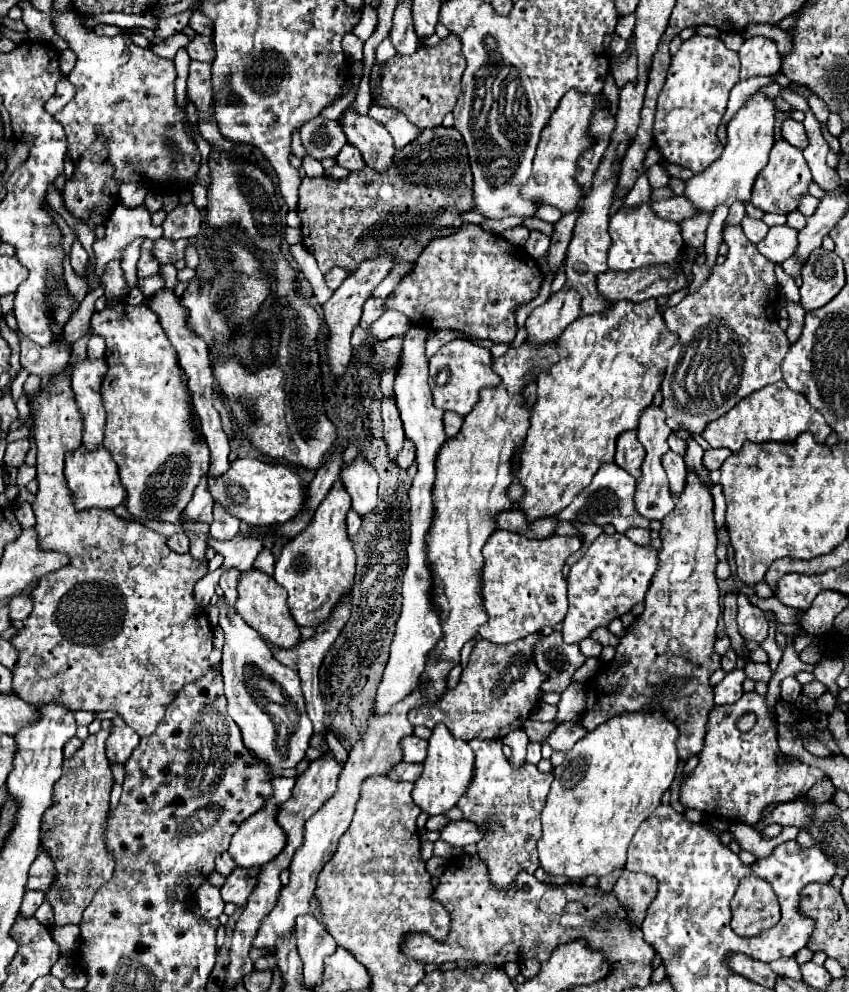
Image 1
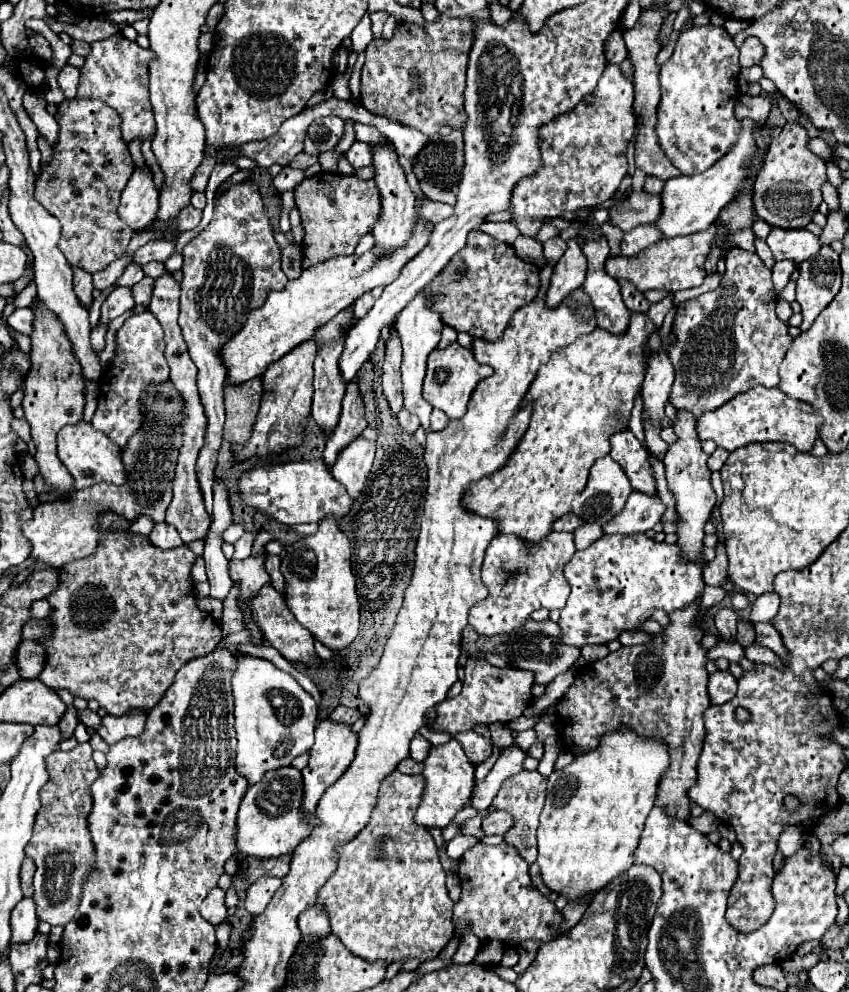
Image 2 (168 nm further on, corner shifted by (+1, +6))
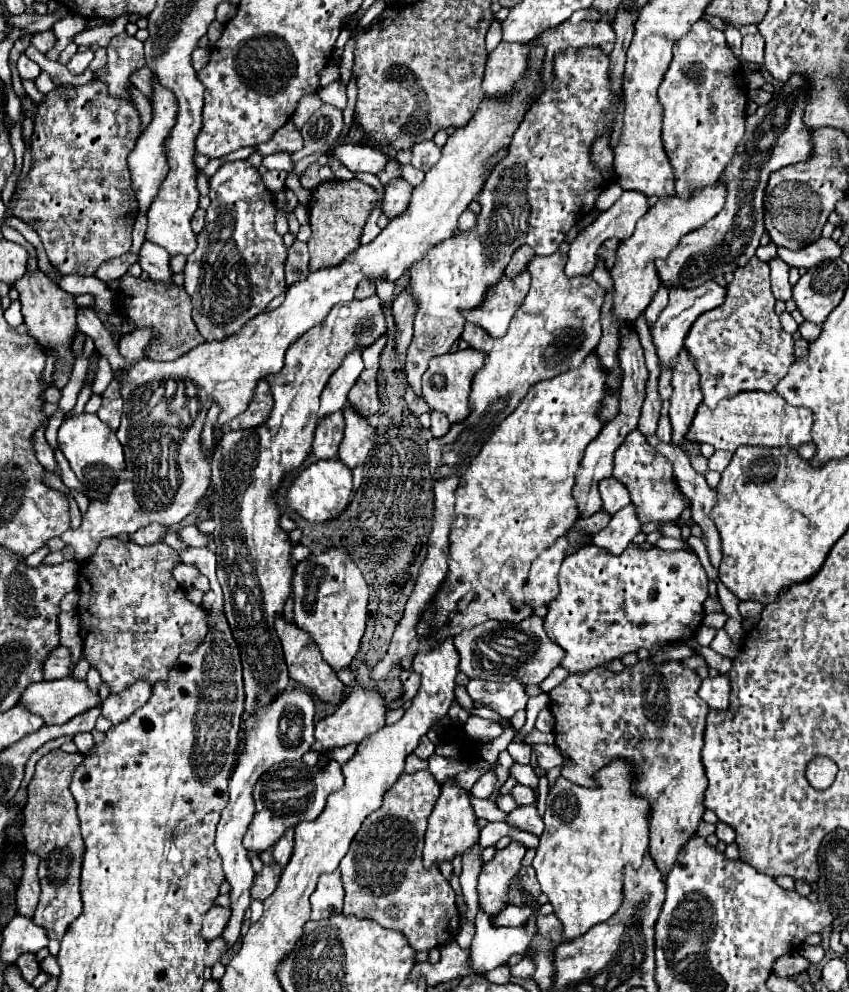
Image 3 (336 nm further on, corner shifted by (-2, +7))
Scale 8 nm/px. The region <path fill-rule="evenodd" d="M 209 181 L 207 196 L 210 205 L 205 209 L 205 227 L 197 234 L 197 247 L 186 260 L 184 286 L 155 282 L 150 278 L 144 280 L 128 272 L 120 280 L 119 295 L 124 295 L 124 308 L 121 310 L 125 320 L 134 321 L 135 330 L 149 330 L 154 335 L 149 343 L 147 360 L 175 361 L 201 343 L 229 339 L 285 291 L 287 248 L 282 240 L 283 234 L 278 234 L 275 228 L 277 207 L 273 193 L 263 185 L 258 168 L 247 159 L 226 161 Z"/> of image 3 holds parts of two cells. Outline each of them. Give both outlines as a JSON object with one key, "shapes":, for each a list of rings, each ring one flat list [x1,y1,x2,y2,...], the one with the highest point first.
{"shapes":[[[247,159,226,161,222,163,222,166,217,169,216,173,209,178,209,181,210,191,207,196,210,199,210,205,208,209,205,209,205,227,203,231,197,234,197,247,194,253,188,255,183,269,184,289,187,291,187,294,190,295,193,305,192,319,199,333,206,339,206,342,229,339,230,336,240,330,250,319,264,312,267,308,266,306,269,305,268,303,285,291,285,261,287,259,287,248,284,244,284,240,282,240,283,234,278,234,275,228,277,207,275,207,273,193,263,185,263,179,260,173,258,173,258,168,252,166]],[[127,272,120,280,119,295,124,295,124,308,121,310,125,320,134,321,135,330,149,330,154,335,149,343,147,360,175,361,193,347,206,342,192,319,192,300,184,286,155,282,150,278,144,280]]]}

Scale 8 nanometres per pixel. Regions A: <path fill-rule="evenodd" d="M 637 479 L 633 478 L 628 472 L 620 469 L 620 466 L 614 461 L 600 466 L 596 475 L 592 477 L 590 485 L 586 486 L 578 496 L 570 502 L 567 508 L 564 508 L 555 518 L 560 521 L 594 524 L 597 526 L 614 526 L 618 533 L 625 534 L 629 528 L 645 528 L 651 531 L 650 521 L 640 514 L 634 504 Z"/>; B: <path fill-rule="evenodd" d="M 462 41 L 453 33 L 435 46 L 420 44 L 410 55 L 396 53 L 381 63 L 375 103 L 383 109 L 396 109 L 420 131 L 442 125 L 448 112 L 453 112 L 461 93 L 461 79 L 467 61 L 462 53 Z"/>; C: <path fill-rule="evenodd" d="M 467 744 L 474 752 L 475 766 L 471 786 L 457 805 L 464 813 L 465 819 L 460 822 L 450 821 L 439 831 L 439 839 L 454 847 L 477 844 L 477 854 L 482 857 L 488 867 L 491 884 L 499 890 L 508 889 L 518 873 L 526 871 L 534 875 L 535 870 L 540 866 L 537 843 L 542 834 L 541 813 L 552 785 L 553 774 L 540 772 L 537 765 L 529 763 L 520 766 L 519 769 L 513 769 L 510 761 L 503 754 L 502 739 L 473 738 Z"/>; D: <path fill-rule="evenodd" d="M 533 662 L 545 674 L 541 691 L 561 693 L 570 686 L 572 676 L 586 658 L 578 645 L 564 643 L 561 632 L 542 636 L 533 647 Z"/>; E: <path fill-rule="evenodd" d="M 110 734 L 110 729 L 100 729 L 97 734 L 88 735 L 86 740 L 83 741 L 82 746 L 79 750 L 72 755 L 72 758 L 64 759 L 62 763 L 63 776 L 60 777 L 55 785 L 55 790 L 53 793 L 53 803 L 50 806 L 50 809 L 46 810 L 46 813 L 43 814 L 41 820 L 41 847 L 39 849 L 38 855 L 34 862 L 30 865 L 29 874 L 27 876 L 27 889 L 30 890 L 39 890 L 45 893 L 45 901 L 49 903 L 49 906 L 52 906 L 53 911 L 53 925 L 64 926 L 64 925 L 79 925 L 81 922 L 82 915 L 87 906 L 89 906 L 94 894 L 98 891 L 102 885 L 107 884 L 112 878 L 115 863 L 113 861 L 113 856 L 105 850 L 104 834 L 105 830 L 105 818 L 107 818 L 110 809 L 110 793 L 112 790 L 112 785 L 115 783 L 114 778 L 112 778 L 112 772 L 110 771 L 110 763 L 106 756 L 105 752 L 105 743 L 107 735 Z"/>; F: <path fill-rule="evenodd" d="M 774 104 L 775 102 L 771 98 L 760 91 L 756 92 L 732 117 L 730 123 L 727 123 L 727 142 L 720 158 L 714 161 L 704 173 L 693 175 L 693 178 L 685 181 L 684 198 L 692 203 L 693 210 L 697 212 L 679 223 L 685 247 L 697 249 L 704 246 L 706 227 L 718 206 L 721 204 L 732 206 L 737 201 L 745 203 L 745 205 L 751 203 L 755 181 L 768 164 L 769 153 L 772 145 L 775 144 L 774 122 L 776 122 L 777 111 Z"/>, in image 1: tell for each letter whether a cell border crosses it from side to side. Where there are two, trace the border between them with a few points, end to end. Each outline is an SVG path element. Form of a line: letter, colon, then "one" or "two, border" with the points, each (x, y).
A: one
B: one
C: two, border (464, 819), (473, 822), (484, 830), (482, 837), (477, 843)
D: one
E: two, border (40, 848), (49, 855), (54, 870), (53, 879), (45, 892)
F: one

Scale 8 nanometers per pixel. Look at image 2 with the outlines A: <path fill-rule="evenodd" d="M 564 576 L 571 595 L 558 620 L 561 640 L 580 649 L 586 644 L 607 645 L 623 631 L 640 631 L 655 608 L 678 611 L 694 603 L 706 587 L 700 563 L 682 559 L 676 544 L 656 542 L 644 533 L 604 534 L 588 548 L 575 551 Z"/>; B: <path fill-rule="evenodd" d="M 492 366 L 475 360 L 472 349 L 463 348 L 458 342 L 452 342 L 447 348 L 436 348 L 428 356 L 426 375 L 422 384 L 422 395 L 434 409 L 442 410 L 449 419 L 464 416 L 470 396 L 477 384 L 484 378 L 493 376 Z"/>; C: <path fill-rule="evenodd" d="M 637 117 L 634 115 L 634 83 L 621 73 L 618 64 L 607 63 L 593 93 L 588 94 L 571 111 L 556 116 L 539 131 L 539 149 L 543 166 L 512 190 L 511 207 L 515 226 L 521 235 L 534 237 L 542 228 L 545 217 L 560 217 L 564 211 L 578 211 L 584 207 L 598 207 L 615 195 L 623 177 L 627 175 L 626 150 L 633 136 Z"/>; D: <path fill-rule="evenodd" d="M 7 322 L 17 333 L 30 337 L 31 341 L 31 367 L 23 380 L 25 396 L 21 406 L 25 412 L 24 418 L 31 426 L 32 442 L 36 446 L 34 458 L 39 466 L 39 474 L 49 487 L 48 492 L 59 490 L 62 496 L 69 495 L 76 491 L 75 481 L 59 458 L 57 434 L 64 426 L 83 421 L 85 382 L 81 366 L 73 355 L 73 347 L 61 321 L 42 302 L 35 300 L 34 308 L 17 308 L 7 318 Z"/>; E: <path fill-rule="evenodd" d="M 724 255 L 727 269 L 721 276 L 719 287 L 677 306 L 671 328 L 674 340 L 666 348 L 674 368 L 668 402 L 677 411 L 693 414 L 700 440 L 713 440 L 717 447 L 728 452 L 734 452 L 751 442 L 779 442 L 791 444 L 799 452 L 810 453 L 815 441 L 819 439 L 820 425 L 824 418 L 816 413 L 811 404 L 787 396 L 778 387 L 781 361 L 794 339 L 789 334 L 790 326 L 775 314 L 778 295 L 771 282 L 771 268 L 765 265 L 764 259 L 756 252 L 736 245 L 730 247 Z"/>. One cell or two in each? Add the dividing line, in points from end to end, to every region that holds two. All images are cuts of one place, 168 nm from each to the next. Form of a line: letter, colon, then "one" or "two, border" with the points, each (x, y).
A: one
B: one
C: one
D: two, border (34, 307), (33, 328), (30, 336)
E: two, border (777, 387), (755, 385), (738, 393), (718, 408), (704, 411), (696, 418)

